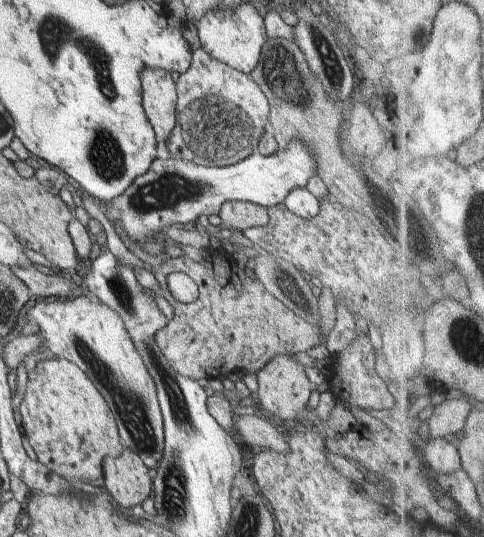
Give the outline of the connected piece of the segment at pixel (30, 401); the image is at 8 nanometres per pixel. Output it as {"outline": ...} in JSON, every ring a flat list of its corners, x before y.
{"outline":[[65,358,38,362,29,373,19,411,24,434,39,462,61,477,81,481,91,487,104,486,102,461,107,456,118,456,124,445,116,417,84,371]]}

